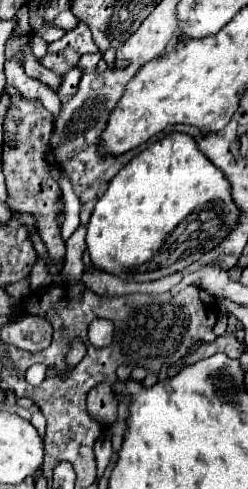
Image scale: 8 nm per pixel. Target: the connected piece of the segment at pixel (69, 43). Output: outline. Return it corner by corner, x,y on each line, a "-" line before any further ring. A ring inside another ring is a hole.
83,22
73,32
67,32
61,40
49,44
49,52
59,52
59,50
75,50
79,56
99,52
99,48
95,46
95,42
91,38
89,26
85,26

